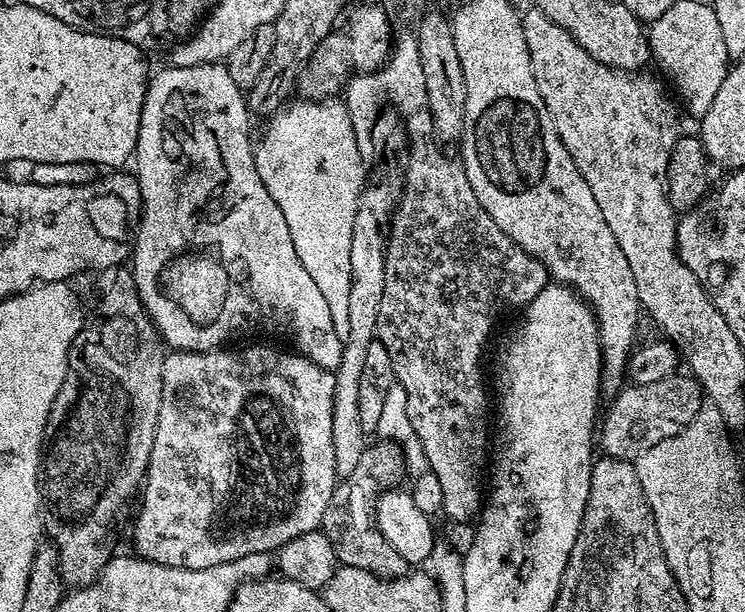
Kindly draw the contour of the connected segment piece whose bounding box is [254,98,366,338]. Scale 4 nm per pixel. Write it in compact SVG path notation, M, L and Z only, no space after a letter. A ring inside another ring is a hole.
M297 99L297 104L287 107L271 117L272 126L268 134L255 145L256 169L262 186L270 190L270 198L278 202L278 210L290 226L290 238L294 238L294 250L306 266L306 274L314 278L326 306L330 306L330 318L334 318L334 330L341 338L348 335L350 326L350 238L354 230L354 216L358 210L360 194L364 190L366 161L360 157L354 126L350 114L343 103L335 99L305 100Z

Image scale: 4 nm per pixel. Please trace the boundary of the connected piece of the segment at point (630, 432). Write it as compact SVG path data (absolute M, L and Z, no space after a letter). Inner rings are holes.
M673 374L662 378L662 382L650 382L649 384L629 383L611 397L612 405L608 408L608 413L603 413L602 419L598 424L598 444L602 449L603 455L613 456L619 460L635 461L636 457L641 456L650 446L658 446L671 436L677 436L685 424L689 424L698 414L702 403L702 389L700 383L691 375Z

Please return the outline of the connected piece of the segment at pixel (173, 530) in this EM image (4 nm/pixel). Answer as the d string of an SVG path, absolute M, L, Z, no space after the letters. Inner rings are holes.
M240 348L237 352L229 350L217 350L215 352L177 352L169 351L164 357L164 369L162 370L162 406L158 406L158 422L156 423L156 433L154 434L154 450L150 450L150 462L148 463L148 475L145 476L142 485L142 497L144 501L140 504L140 514L136 518L136 529L132 532L132 540L136 543L135 551L145 560L153 560L166 566L178 566L179 568L193 568L202 570L206 566L218 566L222 562L230 562L242 558L246 554L258 554L259 552L275 553L286 542L298 538L307 532L317 531L323 522L323 514L326 506L329 505L330 496L338 483L336 475L336 463L334 462L334 382L335 375L329 369L318 366L310 362L299 352L291 350L281 350L276 348Z

